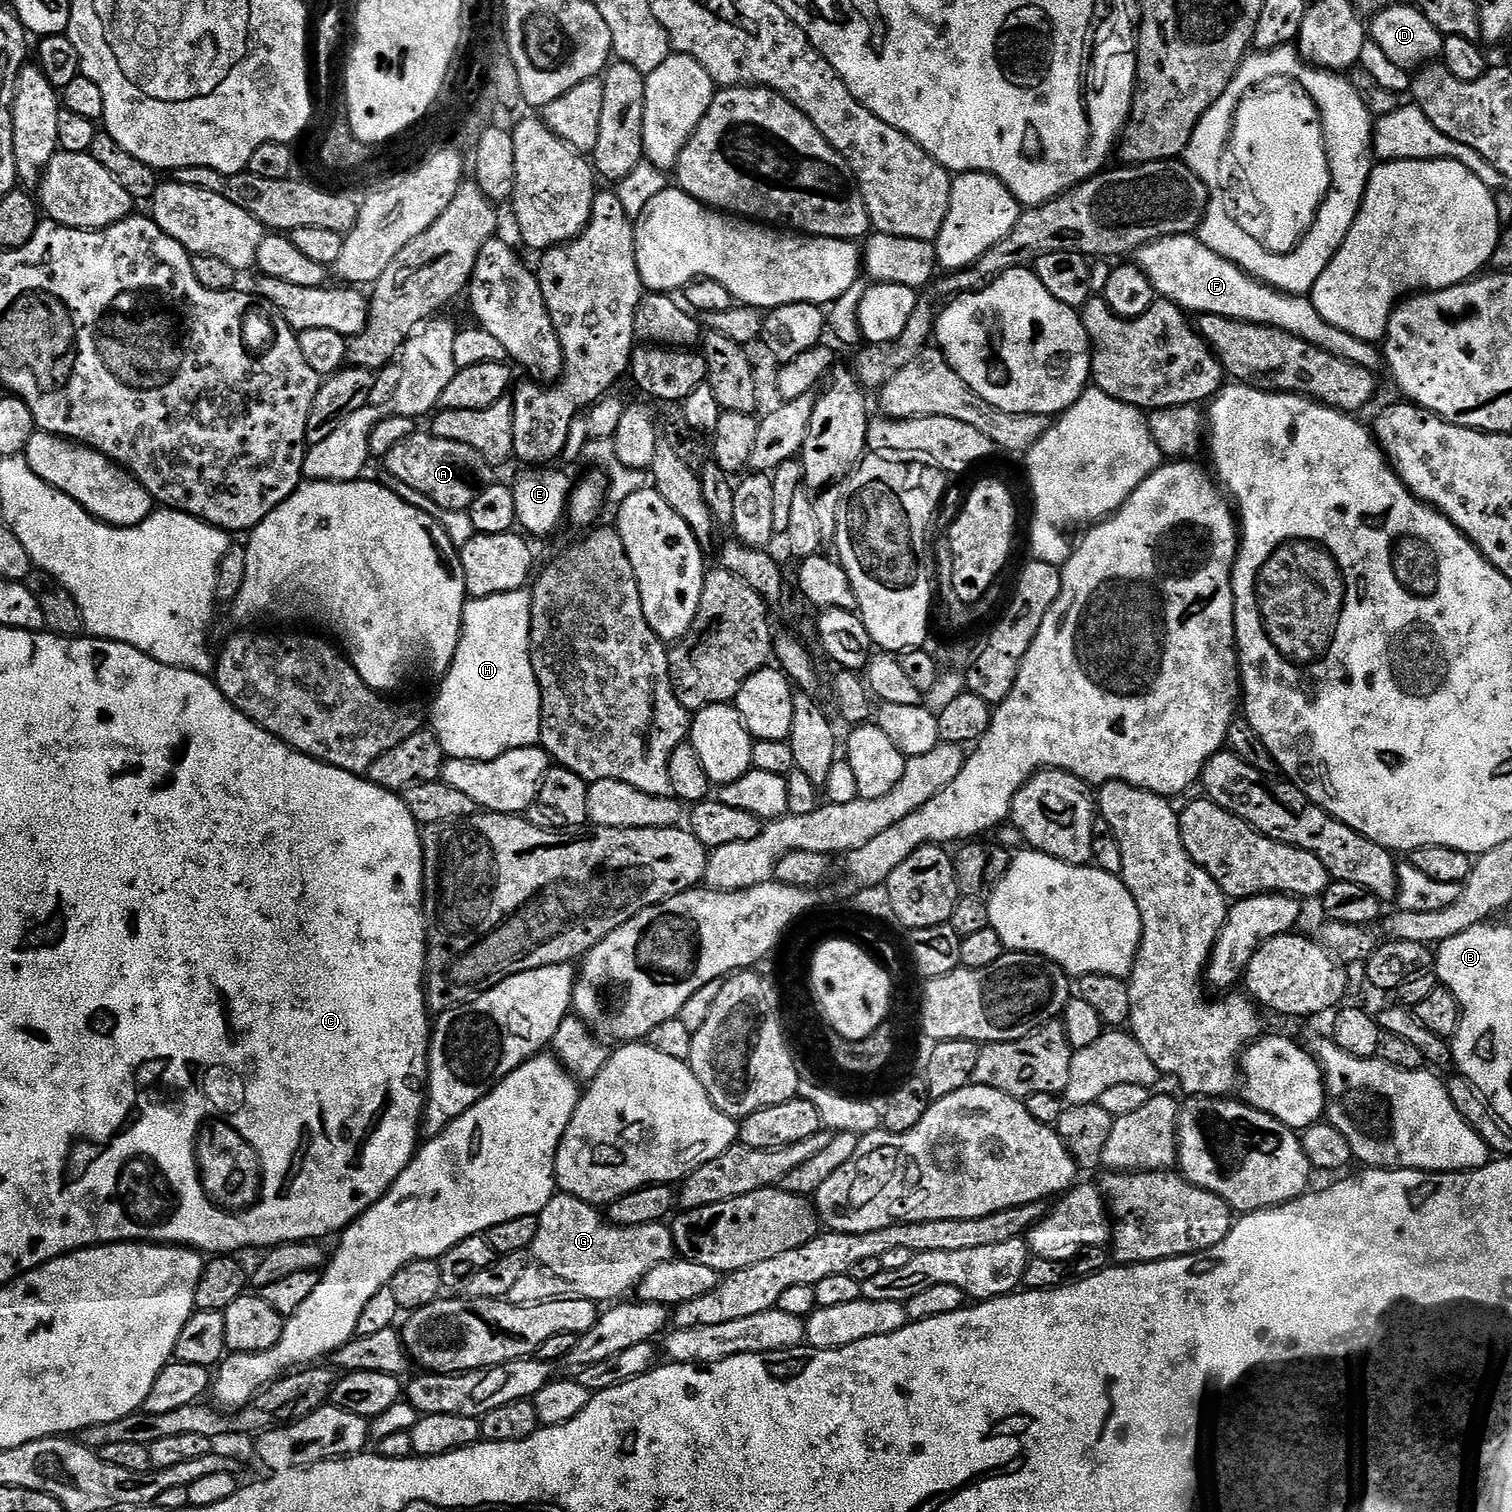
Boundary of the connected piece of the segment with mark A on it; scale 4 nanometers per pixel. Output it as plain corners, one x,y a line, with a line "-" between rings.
417,434
398,442
398,446
390,450
386,464
387,475
398,478
398,482
404,482
411,489
418,490
419,494
424,494
440,512
467,512
476,497
477,485
487,481
490,472
490,466
480,457
480,453
470,446
438,440
428,434

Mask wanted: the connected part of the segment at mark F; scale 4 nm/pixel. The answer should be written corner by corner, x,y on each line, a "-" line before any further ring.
1194,234
1167,236
1146,244
1135,253
1134,263
1150,278
1161,299
1176,304
1185,313
1196,316
1226,317
1228,320
1246,321
1248,324
1266,325
1284,333
1294,334
1304,342
1318,346
1322,351
1342,361
1362,366
1373,372
1382,366
1379,347
1371,341
1354,338
1346,331
1326,323
1309,297
1291,296
1279,292
1230,263
1210,250

